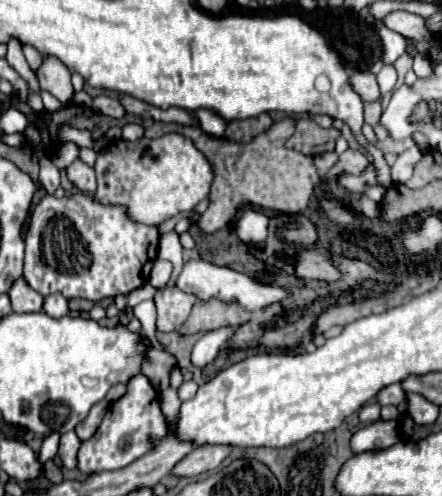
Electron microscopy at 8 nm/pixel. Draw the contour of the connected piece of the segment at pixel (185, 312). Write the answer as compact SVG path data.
M178 287L160 289L154 301L158 307L158 319L156 319L158 331L174 331L188 319L190 309L194 305L194 297L188 293L180 293Z

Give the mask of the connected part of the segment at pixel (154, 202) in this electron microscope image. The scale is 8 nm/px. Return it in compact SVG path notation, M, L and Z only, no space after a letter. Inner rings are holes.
M170 133L158 139L140 141L114 141L106 153L96 161L98 189L94 201L102 205L124 205L132 221L144 225L160 225L166 219L192 209L196 203L208 197L212 183L212 167L204 161L204 155L178 133Z

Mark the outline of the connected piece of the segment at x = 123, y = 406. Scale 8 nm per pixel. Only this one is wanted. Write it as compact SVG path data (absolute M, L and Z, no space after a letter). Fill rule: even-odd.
M138 373L128 379L126 393L110 403L98 431L90 439L82 441L78 455L78 469L86 475L108 469L122 469L136 457L142 457L144 453L154 449L164 439L164 435L166 435L166 419L160 409L158 391L144 373Z

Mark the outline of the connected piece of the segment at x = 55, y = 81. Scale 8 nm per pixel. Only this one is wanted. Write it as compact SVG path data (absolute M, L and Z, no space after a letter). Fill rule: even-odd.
M46 57L42 67L36 71L38 79L40 79L40 87L50 91L64 107L72 103L72 81L70 81L70 71L66 69L66 65L56 59L56 57Z

